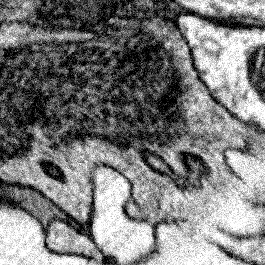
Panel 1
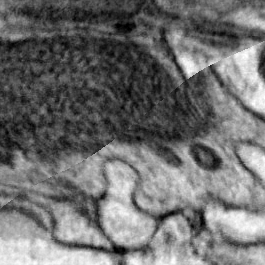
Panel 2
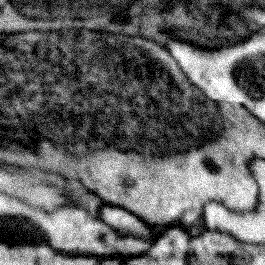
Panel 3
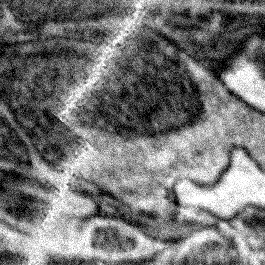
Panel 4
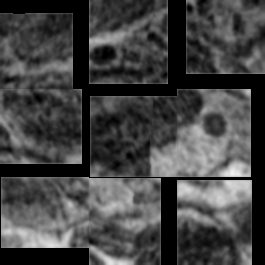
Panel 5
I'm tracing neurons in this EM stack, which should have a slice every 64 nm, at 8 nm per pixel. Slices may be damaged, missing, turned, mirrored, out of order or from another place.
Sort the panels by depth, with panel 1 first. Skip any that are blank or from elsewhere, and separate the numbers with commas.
1, 2, 3, 4, 5

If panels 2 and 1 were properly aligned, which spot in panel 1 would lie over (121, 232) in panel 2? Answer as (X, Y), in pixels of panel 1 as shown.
(111, 240)

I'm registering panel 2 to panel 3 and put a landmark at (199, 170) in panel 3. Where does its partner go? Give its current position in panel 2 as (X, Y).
(195, 162)

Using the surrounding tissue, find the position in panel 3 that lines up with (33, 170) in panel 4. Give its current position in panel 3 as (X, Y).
(38, 150)

